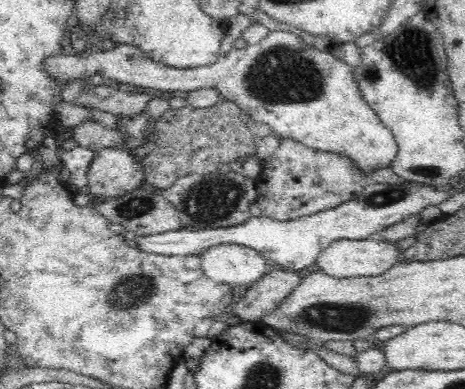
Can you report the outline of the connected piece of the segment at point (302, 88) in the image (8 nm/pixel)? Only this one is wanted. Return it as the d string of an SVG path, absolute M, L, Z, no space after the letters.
M273 28L270 29L268 36L264 38L260 43L254 45L248 45L243 49L231 49L225 55L220 55L218 60L215 60L212 64L201 66L198 68L189 68L189 69L179 69L174 68L168 65L163 65L162 63L158 63L150 58L146 53L143 53L138 47L130 44L119 44L116 45L114 48L100 51L95 50L92 53L88 53L84 51L83 53L78 53L78 55L72 55L68 52L63 52L60 54L56 54L56 56L50 56L50 58L46 58L44 60L44 69L48 71L48 75L52 77L52 79L56 79L62 83L70 82L76 80L77 78L84 78L88 79L89 76L92 74L96 74L99 72L101 76L106 78L107 82L114 80L116 82L122 82L124 84L130 84L132 86L140 86L154 90L161 90L161 91L169 91L174 92L176 90L190 92L192 90L198 90L204 87L214 87L217 88L220 94L221 100L232 101L235 102L248 116L251 116L254 120L258 120L270 126L272 133L280 138L291 138L310 148L314 148L318 151L326 151L336 154L341 154L347 156L348 158L352 159L354 163L365 173L365 177L368 178L374 170L378 170L378 168L386 168L391 167L391 162L395 159L395 156L398 152L398 145L393 135L393 132L386 128L380 117L376 114L376 111L370 107L370 105L364 100L362 97L362 91L358 89L358 81L354 79L354 67L348 65L346 62L342 61L339 57L334 56L332 51L328 51L327 48L316 48L312 45L308 45L306 43L302 43L302 39L298 36L298 33L285 28Z

